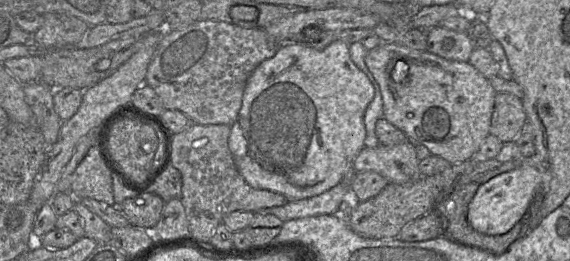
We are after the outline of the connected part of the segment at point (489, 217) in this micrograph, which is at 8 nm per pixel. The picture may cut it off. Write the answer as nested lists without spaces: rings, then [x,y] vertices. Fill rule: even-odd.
[[[545,165],[517,166],[481,184],[468,204],[467,222],[475,231],[486,235],[508,232],[526,213],[537,193],[546,189]]]

